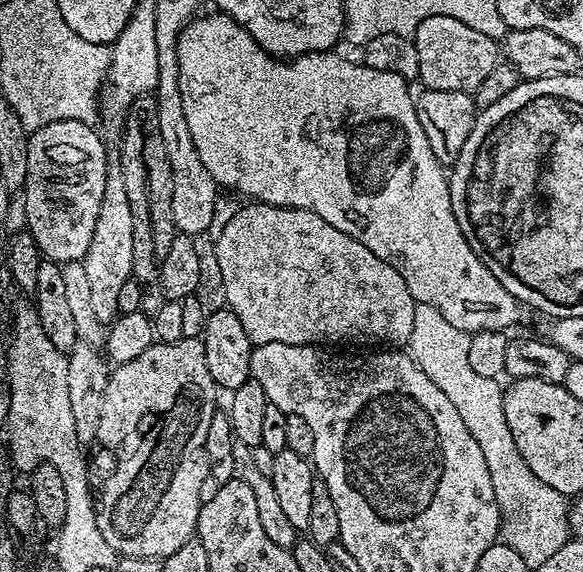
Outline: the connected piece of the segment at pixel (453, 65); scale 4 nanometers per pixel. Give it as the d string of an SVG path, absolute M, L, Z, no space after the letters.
M429 16L420 22L412 37L420 61L418 80L423 89L460 90L473 93L500 62L500 48L488 34L472 30L465 22L447 16Z

